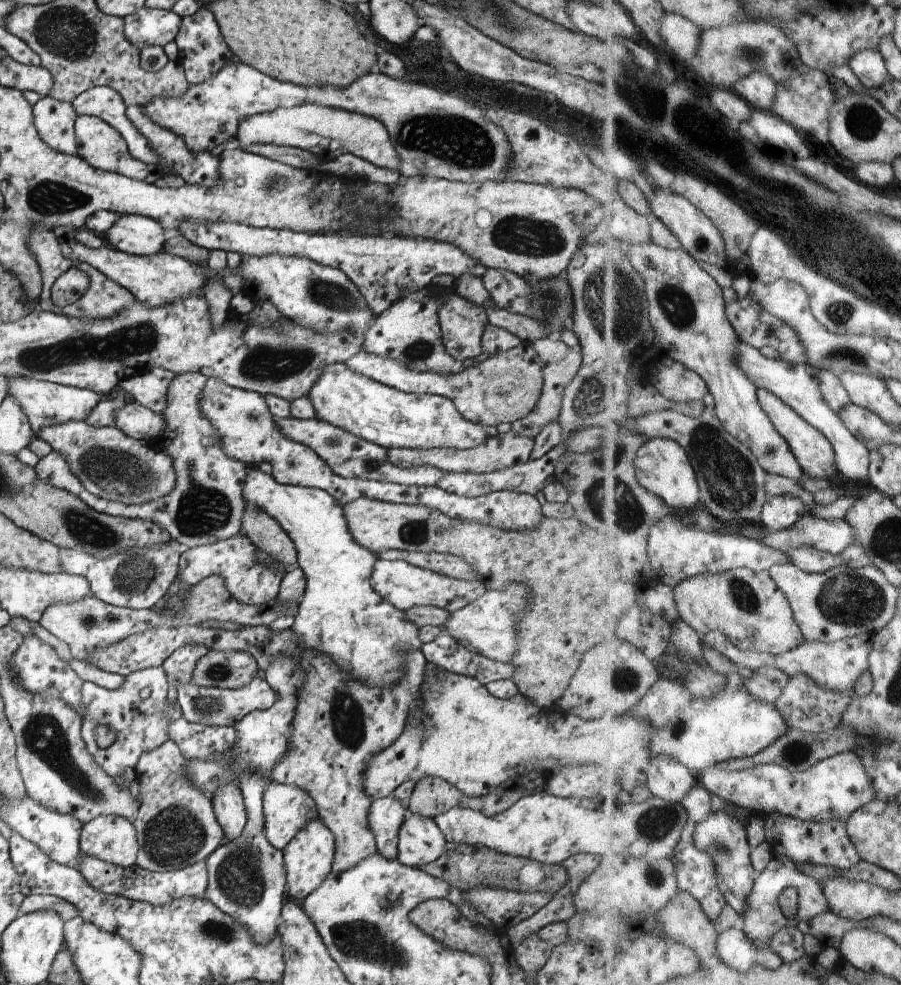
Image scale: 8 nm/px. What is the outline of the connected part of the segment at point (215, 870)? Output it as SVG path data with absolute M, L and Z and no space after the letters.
M246 773L239 778L247 810L245 827L236 838L225 840L205 860L208 879L205 898L242 923L256 943L269 943L277 935L276 920L281 916L287 883L283 851L274 848L264 832L263 792L268 782L268 777L260 773Z

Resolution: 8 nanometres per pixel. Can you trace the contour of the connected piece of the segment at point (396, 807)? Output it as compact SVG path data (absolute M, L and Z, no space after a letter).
M393 796L382 797L371 802L368 811L368 822L370 830L374 833L377 852L384 858L396 859L397 858L397 842L399 835L399 826L406 818L406 810L408 805L406 802L400 802Z

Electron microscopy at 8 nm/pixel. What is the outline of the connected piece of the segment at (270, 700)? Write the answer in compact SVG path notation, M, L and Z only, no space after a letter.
M256 676L250 684L239 689L221 689L194 685L192 682L179 687L177 703L181 706L183 717L191 723L218 725L219 727L235 726L247 714L255 710L266 710L274 704L277 692L260 677Z

